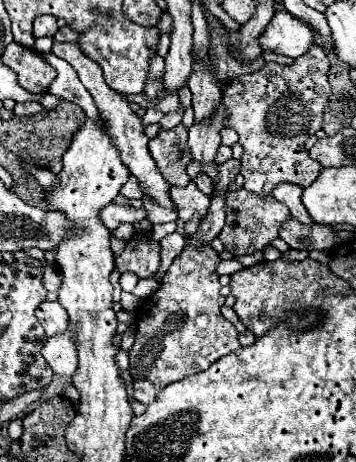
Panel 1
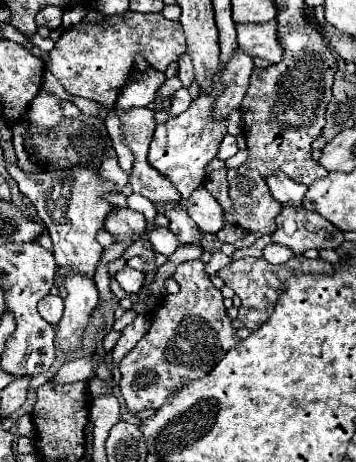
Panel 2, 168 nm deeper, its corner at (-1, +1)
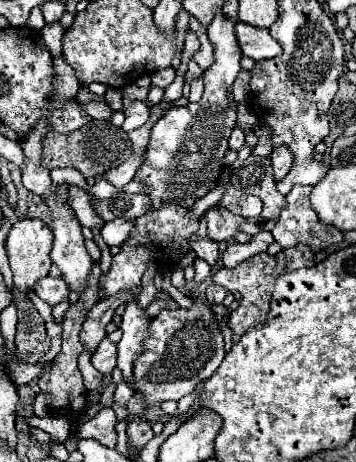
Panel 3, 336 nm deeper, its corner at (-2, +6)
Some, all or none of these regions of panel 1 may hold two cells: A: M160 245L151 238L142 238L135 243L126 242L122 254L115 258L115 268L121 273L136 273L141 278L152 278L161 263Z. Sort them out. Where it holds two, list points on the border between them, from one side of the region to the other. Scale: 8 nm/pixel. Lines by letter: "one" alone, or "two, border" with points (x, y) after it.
A: one

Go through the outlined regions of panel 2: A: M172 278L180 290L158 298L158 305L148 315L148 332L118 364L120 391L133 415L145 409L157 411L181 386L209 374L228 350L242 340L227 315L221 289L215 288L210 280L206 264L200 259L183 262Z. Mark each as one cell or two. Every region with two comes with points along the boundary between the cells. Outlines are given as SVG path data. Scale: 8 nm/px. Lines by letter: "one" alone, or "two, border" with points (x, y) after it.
A: one

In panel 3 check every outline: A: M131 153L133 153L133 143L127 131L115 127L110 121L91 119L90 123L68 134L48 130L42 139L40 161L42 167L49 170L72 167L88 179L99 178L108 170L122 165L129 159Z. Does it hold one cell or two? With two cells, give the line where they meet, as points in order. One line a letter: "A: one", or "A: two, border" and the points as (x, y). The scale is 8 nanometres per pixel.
A: one

